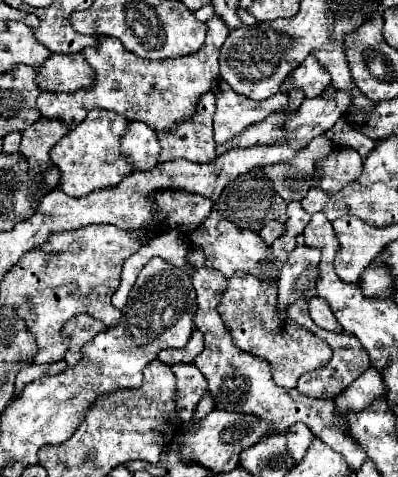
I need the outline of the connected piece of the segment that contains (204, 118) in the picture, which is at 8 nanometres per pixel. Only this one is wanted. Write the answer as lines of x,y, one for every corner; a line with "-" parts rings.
207,96
197,102
197,114
189,122
181,122
173,134
157,134
161,144
161,154
157,162
169,162
173,158
185,158
191,162
211,162
217,158
215,140
213,140
213,114
215,114
215,96

